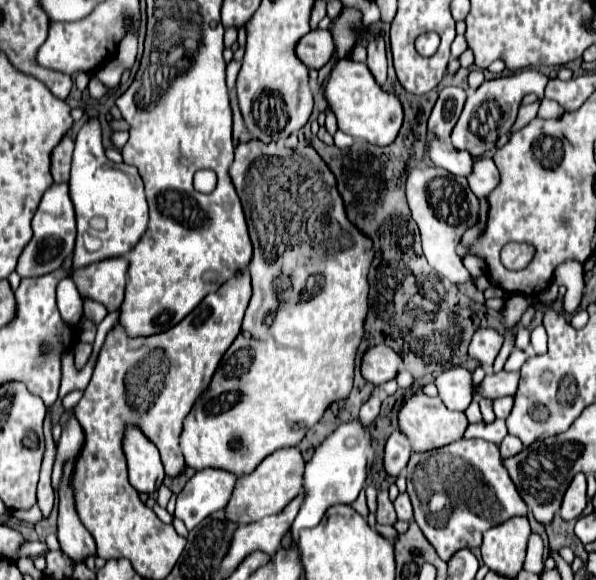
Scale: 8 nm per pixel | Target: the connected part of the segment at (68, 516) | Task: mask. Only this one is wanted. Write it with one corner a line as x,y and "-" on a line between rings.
67,461
63,469
63,483
59,489
59,519
57,519
57,539
61,543
63,553
67,553
75,563
85,563
87,557
95,555
95,541
83,523
77,517
73,505
73,491
71,491
71,473
75,461

